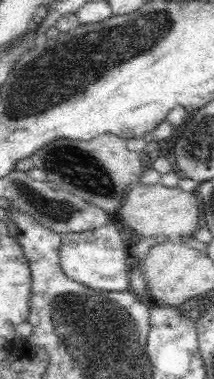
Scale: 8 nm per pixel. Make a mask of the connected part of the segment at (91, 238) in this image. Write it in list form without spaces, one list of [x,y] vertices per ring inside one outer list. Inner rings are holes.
[[[114,218],[104,226],[84,232],[70,232],[61,236],[60,266],[73,281],[94,290],[126,292],[130,290],[130,253],[120,237],[120,226]]]

